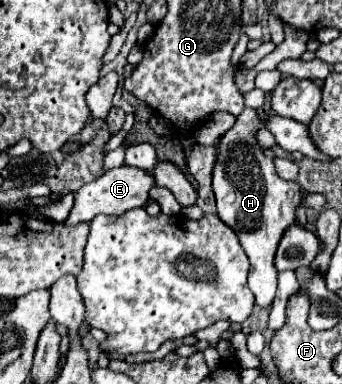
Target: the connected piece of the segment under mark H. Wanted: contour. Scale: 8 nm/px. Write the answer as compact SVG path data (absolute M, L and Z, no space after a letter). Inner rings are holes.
M244 109L236 123L218 139L218 157L212 169L212 189L218 217L234 229L250 259L248 287L256 297L256 305L270 307L278 285L274 253L284 231L292 225L292 221L296 221L302 191L296 181L284 181L276 175L272 149L262 149L258 143L260 129L264 129L264 117L256 109Z

